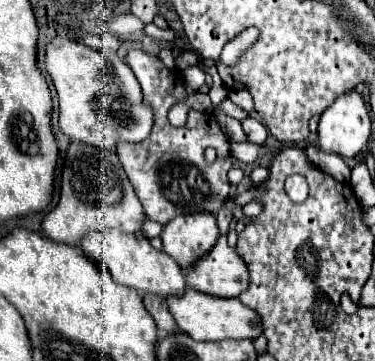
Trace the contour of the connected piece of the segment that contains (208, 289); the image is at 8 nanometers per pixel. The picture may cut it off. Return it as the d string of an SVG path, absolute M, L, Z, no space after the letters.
M220 235L218 243L182 273L188 287L216 297L238 297L250 285L246 263L228 247L226 235Z

